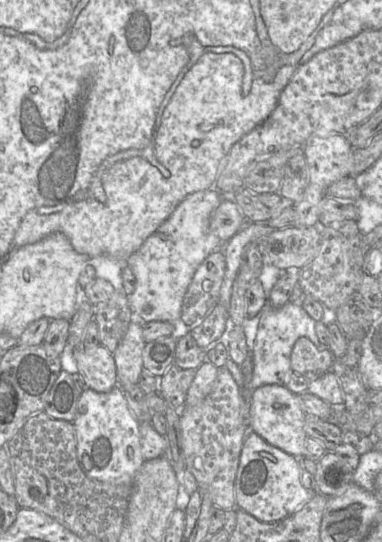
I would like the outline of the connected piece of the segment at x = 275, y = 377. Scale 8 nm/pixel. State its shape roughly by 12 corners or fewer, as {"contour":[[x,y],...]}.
{"contour":[[267,303],[253,347],[250,389],[284,385],[291,353],[306,337],[320,351],[316,321],[300,304]]}

